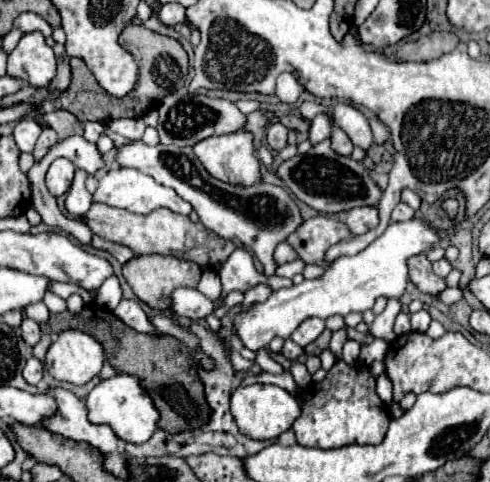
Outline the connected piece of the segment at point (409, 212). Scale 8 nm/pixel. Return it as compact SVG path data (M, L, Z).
M399 202L391 214L391 222L407 222L407 220L413 220L415 216L415 210L409 208L405 202Z

